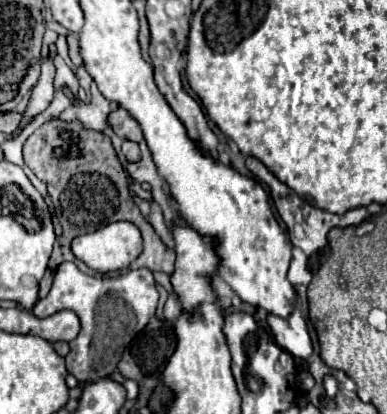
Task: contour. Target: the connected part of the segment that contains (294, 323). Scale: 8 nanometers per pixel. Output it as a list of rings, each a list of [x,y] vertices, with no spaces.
[[[294,310],[290,318],[278,318],[278,316],[270,314],[268,326],[270,326],[278,346],[288,350],[294,358],[308,360],[312,356],[310,332],[298,310]]]

